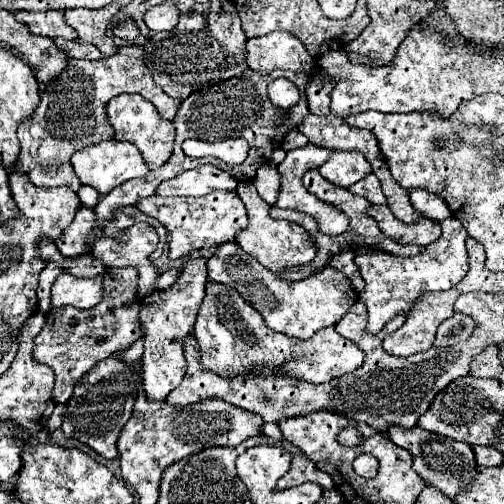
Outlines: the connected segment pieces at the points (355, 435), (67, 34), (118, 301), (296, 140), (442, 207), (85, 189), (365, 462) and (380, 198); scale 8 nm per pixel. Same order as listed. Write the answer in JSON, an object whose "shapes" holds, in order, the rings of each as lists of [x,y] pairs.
{"shapes":[[[[348,425],[348,427],[344,427],[344,429],[338,433],[338,441],[340,441],[340,445],[356,447],[356,445],[362,443],[362,435],[360,435],[360,431],[358,431],[356,427]]],[[[16,11],[16,21],[24,23],[34,35],[46,35],[50,39],[64,37],[64,39],[76,39],[76,31],[66,25],[64,13],[60,11]]],[[[106,269],[104,273],[104,297],[92,309],[76,309],[76,307],[60,307],[50,309],[46,313],[48,321],[44,329],[36,335],[34,341],[34,361],[52,367],[56,375],[56,383],[52,389],[54,403],[66,403],[72,395],[76,381],[92,369],[98,361],[116,355],[118,351],[128,349],[136,339],[140,339],[140,323],[138,323],[138,295],[136,295],[136,269]]],[[[292,129],[286,137],[284,137],[284,143],[282,143],[282,149],[284,151],[292,151],[292,149],[296,149],[296,147],[304,147],[308,143],[308,139],[300,133],[300,131],[296,131],[296,129]]],[[[412,189],[410,201],[412,201],[412,207],[426,219],[444,221],[448,215],[452,215],[446,201],[442,201],[440,197],[436,197],[434,193],[428,193],[424,189]]],[[[82,185],[80,191],[78,191],[78,199],[80,199],[80,207],[90,207],[90,209],[94,209],[94,207],[96,207],[96,201],[100,199],[100,195],[98,195],[96,189],[92,189],[92,187],[88,187],[88,185]]],[[[360,455],[360,457],[356,457],[356,461],[354,461],[354,471],[358,473],[358,475],[376,475],[376,471],[378,471],[378,461],[376,461],[376,457],[372,457],[372,455]]],[[[372,173],[372,175],[366,175],[366,177],[360,179],[358,183],[354,183],[354,185],[350,187],[350,191],[352,191],[354,195],[360,195],[360,197],[368,199],[372,205],[384,205],[384,203],[386,203],[386,197],[384,197],[384,193],[382,193],[382,189],[380,189],[380,181],[376,179],[374,173]]]]}

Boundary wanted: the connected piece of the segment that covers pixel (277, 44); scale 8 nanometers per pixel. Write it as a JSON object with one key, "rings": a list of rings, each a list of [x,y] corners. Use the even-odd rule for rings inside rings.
{"rings":[[[284,31],[248,39],[244,47],[244,61],[250,69],[262,73],[270,73],[274,69],[288,69],[300,73],[310,71],[316,65],[316,59],[308,55],[298,37],[292,37]]]}

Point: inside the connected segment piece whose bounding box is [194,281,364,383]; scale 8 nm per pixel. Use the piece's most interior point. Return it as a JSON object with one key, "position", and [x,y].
{"position":[234,339]}

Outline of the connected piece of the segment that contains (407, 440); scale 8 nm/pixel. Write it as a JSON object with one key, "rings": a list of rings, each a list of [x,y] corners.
{"rings":[[[394,425],[388,431],[388,435],[398,447],[404,447],[414,455],[416,473],[428,485],[434,485],[436,489],[440,489],[450,499],[454,499],[456,493],[460,493],[464,489],[464,485],[468,485],[478,471],[472,447],[466,443],[458,443],[458,441],[452,441],[448,437],[440,437],[436,433],[428,433],[426,429],[420,429],[418,425],[412,429],[400,429],[400,425]]]}

